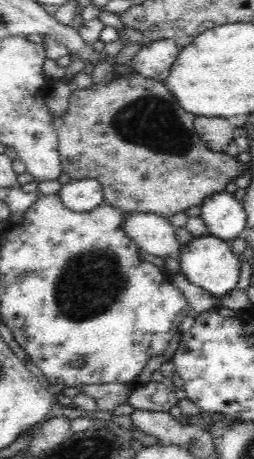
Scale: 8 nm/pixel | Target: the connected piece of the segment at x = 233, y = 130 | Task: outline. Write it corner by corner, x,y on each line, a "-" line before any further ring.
195,116
194,127
210,151
216,152
224,152
228,143
238,132
238,127
232,125
228,118

